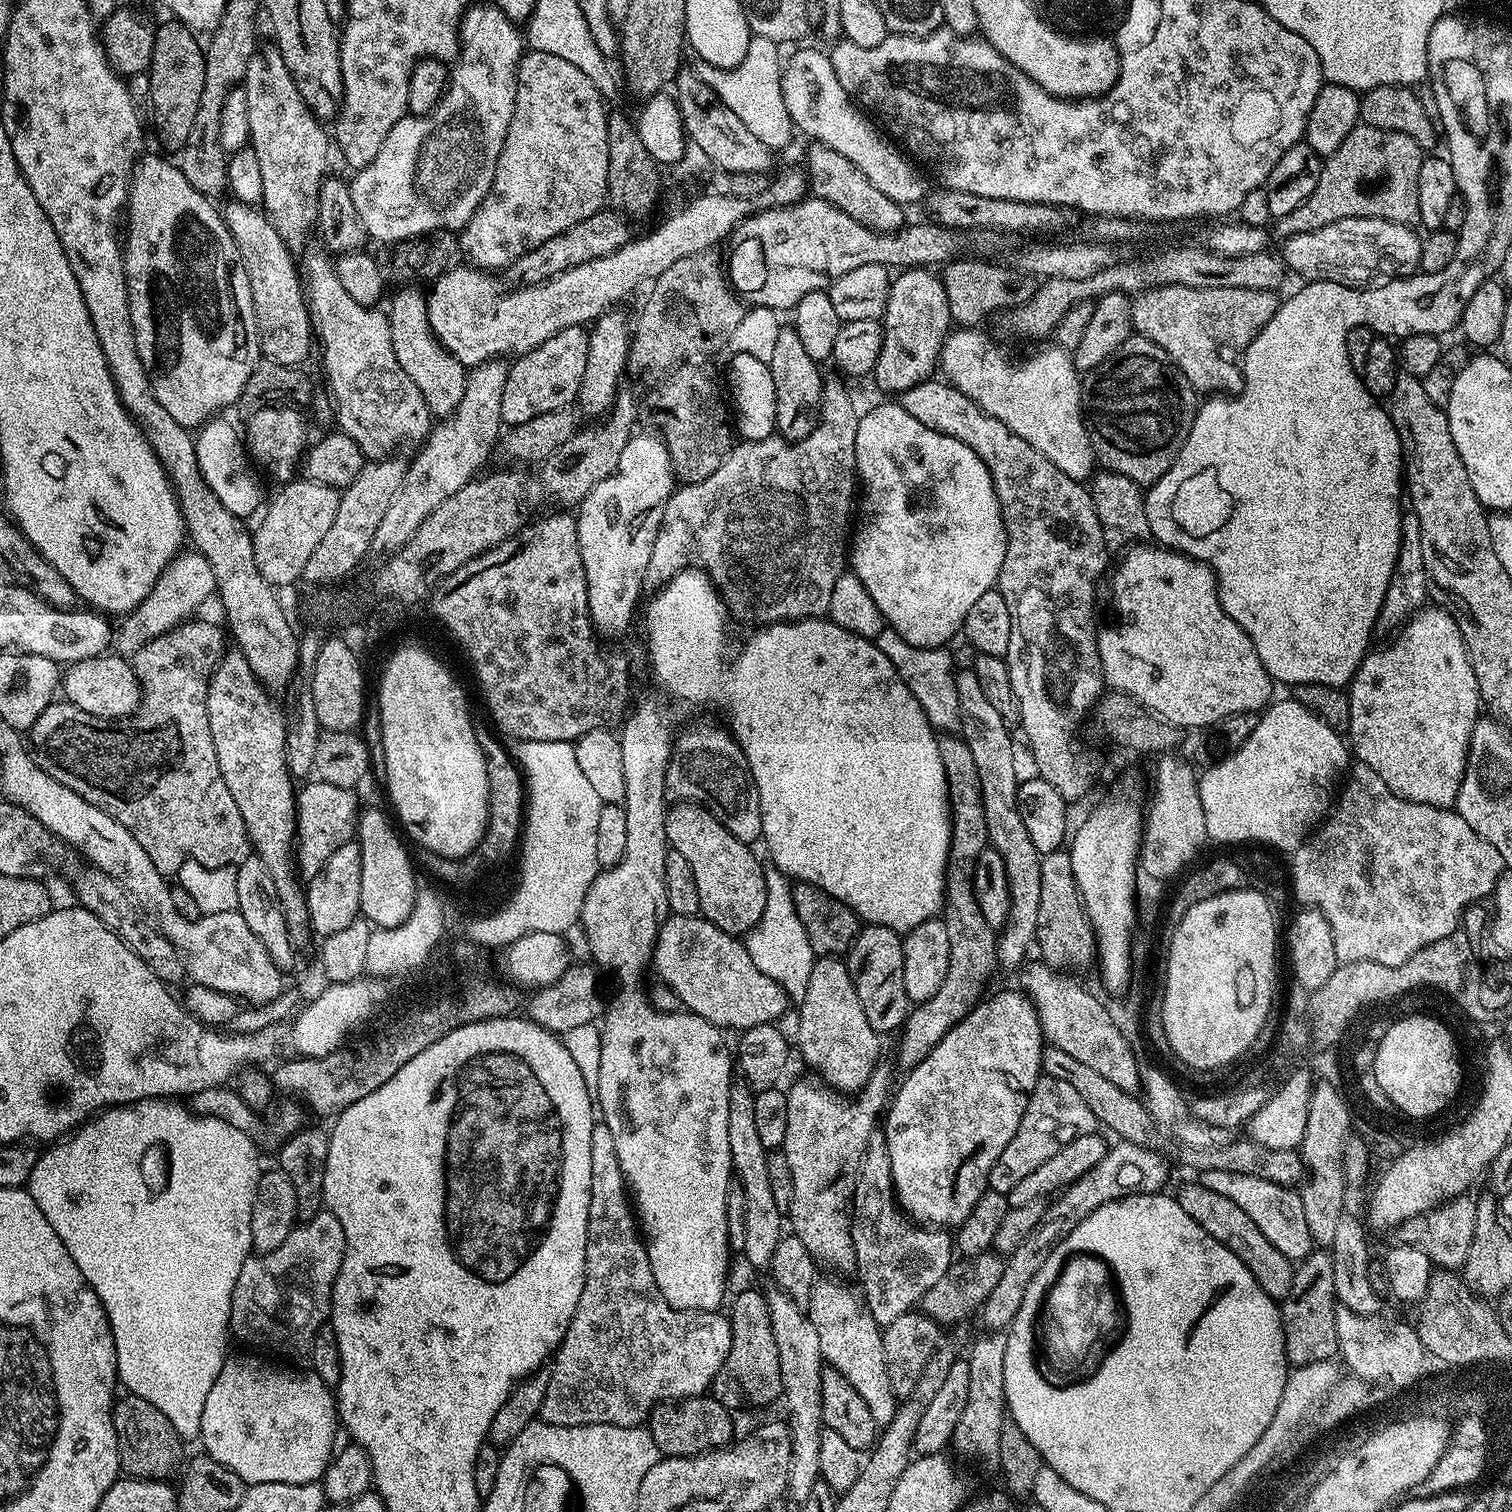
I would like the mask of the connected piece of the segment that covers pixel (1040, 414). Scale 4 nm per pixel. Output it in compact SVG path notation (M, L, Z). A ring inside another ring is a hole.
M960 326L945 340L938 368L941 373L945 372L943 375L947 383L953 384L962 394L966 394L966 398L973 400L979 408L1000 422L1006 422L1006 426L1014 430L1018 438L1030 442L1038 454L1050 458L1050 462L1054 462L1054 466L1058 466L1066 478L1087 481L1093 475L1092 464L1097 463L1097 458L1084 424L1084 410L1080 402L1082 376L1076 371L1075 359L1061 347L1051 346L1012 364L1011 358L986 333L980 331L984 330L976 326Z

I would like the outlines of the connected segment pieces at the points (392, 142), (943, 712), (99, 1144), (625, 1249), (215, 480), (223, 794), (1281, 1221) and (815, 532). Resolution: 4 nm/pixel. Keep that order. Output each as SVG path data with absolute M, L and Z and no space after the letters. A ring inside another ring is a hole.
M477 3L464 13L460 27L460 54L448 73L448 82L439 103L424 116L405 114L386 134L378 158L370 166L359 169L351 177L350 187L358 218L366 226L369 237L375 240L412 240L427 232L459 233L480 209L480 204L492 190L498 158L510 130L516 105L516 71L520 57L526 51L526 40L517 25L496 7L495 3Z
M885 627L881 636L874 643L880 647L882 654L890 658L894 670L906 682L906 686L918 698L926 718L937 730L956 730L960 726L960 710L958 708L958 690L956 689L956 672L952 668L952 656L947 647L919 648L910 646L906 638L902 638L890 627Z
M163 1099L142 1100L135 1104L113 1106L91 1117L79 1125L67 1138L49 1152L41 1151L36 1158L34 1170L30 1170L30 1178L26 1191L38 1202L38 1210L46 1214L46 1222L54 1226L58 1238L66 1246L70 1258L82 1270L82 1278L98 1294L102 1306L108 1315L108 1324L112 1327L114 1350L116 1351L116 1375L119 1383L124 1384L131 1395L146 1398L150 1406L158 1406L166 1418L170 1418L170 1426L181 1438L181 1441L195 1441L200 1435L202 1426L202 1409L206 1406L206 1394L210 1394L210 1386L214 1386L214 1378L218 1378L218 1370L222 1370L229 1351L230 1306L232 1291L238 1282L238 1274L253 1251L250 1234L250 1210L254 1210L254 1194L260 1181L262 1165L256 1161L256 1148L252 1145L253 1137L242 1130L235 1129L228 1122L210 1116L199 1116L180 1102L165 1102Z
M593 1123L584 1285L564 1341L554 1353L556 1362L550 1366L550 1386L546 1386L539 1419L554 1426L613 1424L638 1428L647 1421L658 1402L705 1395L711 1389L718 1370L722 1370L726 1354L730 1354L732 1321L722 1313L717 1310L707 1313L706 1318L686 1318L685 1313L672 1308L670 1302L662 1298L662 1290L658 1290L658 1282L654 1282L654 1270L650 1270L648 1250L630 1203L622 1166L614 1151L614 1134L610 1134L604 1123Z
M213 418L203 425L198 432L198 466L204 476L204 481L214 490L218 502L230 510L230 514L241 518L249 518L261 511L260 484L252 477L253 469L250 467L250 457L246 445L238 428L235 428L224 418ZM248 464L249 468L248 469ZM252 471L252 472L251 472Z
M192 618L179 624L172 631L151 640L149 644L144 644L142 650L138 650L135 656L131 657L132 669L136 672L140 683L140 707L133 715L125 716L122 720L103 720L94 714L86 714L86 710L78 710L78 706L73 704L54 702L50 706L46 706L46 710L42 710L42 714L38 714L38 718L30 729L30 737L32 736L30 748L40 769L46 774L50 774L50 778L62 782L62 786L70 786L70 790L74 790L74 794L86 798L86 802L90 802L90 806L98 806L98 810L106 810L106 814L110 814L110 818L122 822L122 826L126 826L126 830L130 830L130 834L134 834L134 838L138 838L142 850L146 850L146 854L150 854L150 862L154 862L154 866L158 866L158 870L166 878L171 877L171 872L172 875L179 873L180 867L187 860L197 860L203 868L226 868L235 865L245 851L243 848L246 848L242 814L238 814L238 805L234 802L230 790L226 790L226 782L222 782L222 770L218 770L218 754L214 754L214 738L210 734L210 722L206 710L208 684L212 681L212 672L226 651L226 645L224 645L226 632L221 625L220 629L218 625L200 619Z
M1206 1170L1199 1173L1198 1180L1206 1186L1206 1190L1223 1194L1225 1198L1230 1198L1230 1202L1235 1202L1242 1210L1246 1210L1246 1214L1254 1218L1254 1226L1258 1226L1258 1230L1262 1230L1262 1234L1266 1234L1266 1238L1270 1238L1270 1242L1274 1242L1274 1246L1282 1250L1288 1260L1305 1260L1314 1251L1310 1225L1306 1223L1306 1213L1302 1210L1302 1198L1295 1187L1278 1185L1247 1174L1227 1173L1224 1170Z
M831 378L825 379L824 381L824 399L820 402L820 418L816 425L816 429L808 435L804 440L797 440L795 442L789 442L784 439L783 436L779 434L773 434L766 438L762 438L761 441L750 441L744 440L743 442L737 443L733 447L732 451L729 452L727 458L725 458L720 465L718 470L714 470L714 474L710 474L710 478L706 478L702 482L694 482L693 484L681 483L679 487L673 491L670 502L666 506L664 511L664 517L660 523L660 529L658 530L658 538L654 538L654 554L650 554L650 562L648 563L648 575L646 577L647 583L649 585L656 584L655 586L663 586L668 583L669 580L673 578L683 569L686 568L699 568L708 573L712 583L716 585L719 593L724 598L724 603L728 605L728 611L733 617L741 616L744 620L757 620L757 625L767 626L770 624L775 624L777 622L791 622L794 620L810 620L813 618L820 618L827 613L828 607L830 606L830 598L834 595L834 582L838 582L838 578L842 573L846 571L846 548L844 552L844 543L849 543L850 532L848 536L848 515L852 512L852 495L855 494L856 488L858 492L858 473L856 471L856 451L854 450L854 438L858 438L858 422L860 421L861 413L856 412L856 404L852 401L852 396L850 393L844 389L845 381L831 380Z

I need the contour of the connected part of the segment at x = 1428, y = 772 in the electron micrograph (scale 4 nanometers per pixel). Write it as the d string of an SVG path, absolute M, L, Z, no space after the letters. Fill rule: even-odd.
M1425 606L1407 624L1403 625L1391 637L1391 640L1392 644L1386 645L1385 648L1373 647L1369 651L1368 655L1364 657L1364 661L1358 666L1356 673L1352 676L1352 683L1347 689L1348 701L1350 702L1350 722L1346 729L1346 736L1350 741L1351 755L1359 763L1370 766L1370 770L1374 770L1374 774L1378 774L1378 778L1382 778L1382 782L1386 782L1386 786L1395 796L1401 796L1404 800L1409 800L1415 804L1455 809L1458 786L1462 786L1462 778L1468 761L1470 734L1482 712L1478 678L1474 678L1474 666L1470 666L1470 658L1466 650L1466 642L1462 638L1462 630L1458 630L1458 622L1454 622L1454 618L1444 608Z

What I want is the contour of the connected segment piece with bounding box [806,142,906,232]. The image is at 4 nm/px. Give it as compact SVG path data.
M812 142L809 145L806 175L815 199L838 206L838 210L850 214L850 218L862 222L862 226L875 232L897 232L905 227L905 205L886 198L886 194L882 194L882 190L878 190L878 186L874 186L874 182L870 182L870 178L866 178L866 174L862 174L854 162L850 162L850 158L842 158L838 150L830 150L830 146L825 144Z

